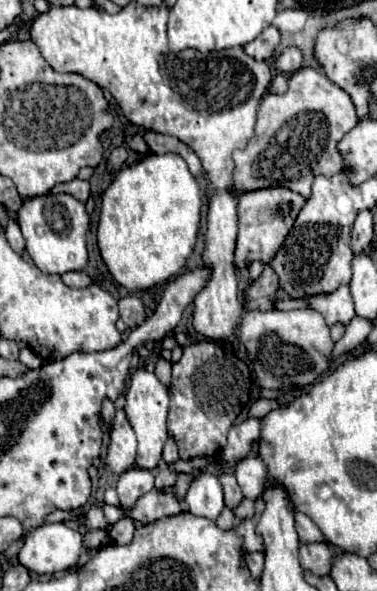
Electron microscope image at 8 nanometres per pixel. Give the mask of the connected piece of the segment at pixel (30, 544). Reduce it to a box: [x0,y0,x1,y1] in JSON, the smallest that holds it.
[18,524,82,574]

